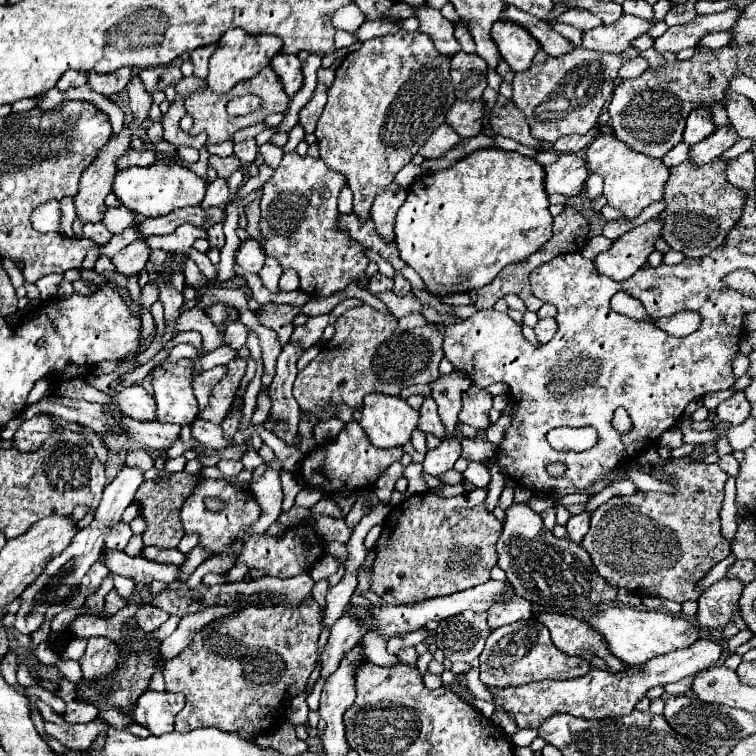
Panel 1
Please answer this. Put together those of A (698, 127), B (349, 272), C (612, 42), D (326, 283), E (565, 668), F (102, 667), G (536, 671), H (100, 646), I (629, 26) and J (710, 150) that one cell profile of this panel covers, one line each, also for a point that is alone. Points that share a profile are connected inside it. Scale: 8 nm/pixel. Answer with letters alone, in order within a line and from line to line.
A
B D
C I
E G
F H
J

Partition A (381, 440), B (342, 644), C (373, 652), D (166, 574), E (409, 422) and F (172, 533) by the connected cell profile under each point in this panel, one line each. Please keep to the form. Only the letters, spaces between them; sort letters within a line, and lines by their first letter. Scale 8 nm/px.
A E
B
C
D
F

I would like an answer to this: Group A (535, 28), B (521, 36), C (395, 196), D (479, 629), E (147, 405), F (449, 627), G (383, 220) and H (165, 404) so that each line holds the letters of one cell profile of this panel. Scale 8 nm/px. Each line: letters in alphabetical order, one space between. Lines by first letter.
A
B
C G
D F
E
H

